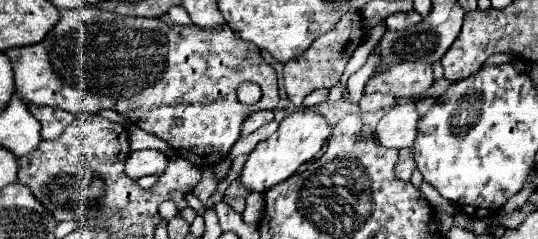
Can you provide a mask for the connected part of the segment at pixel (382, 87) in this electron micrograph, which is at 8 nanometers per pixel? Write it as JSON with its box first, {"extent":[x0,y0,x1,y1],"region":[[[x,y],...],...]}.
{"extent":[364,62,434,98],"region":[[[400,62],[394,64],[380,74],[372,76],[366,86],[364,94],[394,94],[400,98],[414,98],[426,92],[434,82],[432,68],[426,62]]]}

